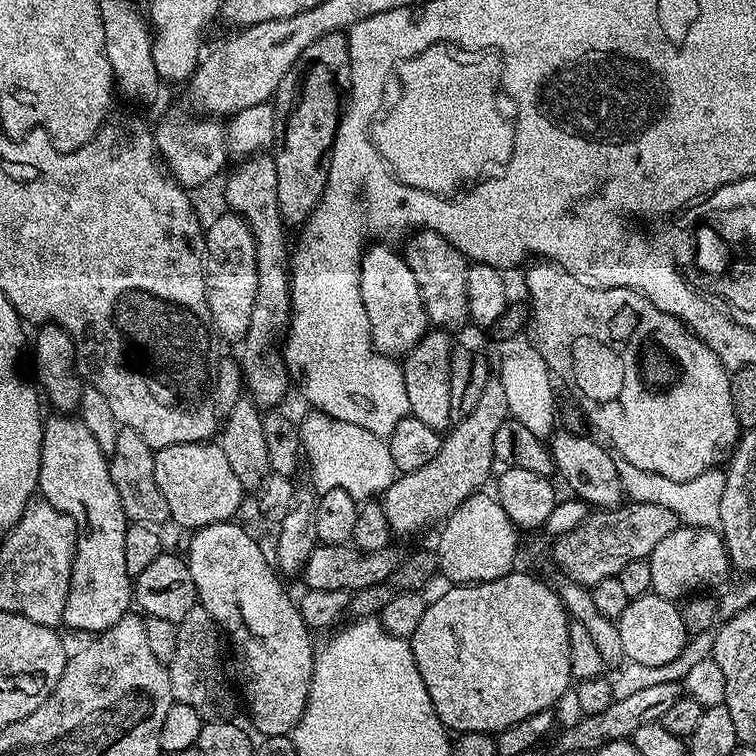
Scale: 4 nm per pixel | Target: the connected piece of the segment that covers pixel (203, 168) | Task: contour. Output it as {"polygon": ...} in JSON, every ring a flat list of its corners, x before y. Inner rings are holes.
{"polygon":[[168,116,154,128,160,159,164,161,164,167,172,179,185,190,193,190,199,184,206,183,211,176,218,175,220,171,223,173,224,162,230,154,225,125,216,118,192,116]]}

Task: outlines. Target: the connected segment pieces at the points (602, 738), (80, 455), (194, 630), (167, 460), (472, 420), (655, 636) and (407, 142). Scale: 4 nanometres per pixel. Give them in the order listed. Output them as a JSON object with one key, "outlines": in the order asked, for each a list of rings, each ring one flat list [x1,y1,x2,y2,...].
{"outlines":[[[660,680,657,684,648,684,645,688,636,688,628,692,624,697,613,699,612,704,606,710,598,714,581,715,560,737,556,740,556,748,560,752,592,752,599,753,602,746,610,742,627,740,638,730,638,726,646,726,646,722,660,720,662,714,666,714,667,708,673,702,678,702,682,695,682,688,679,683,672,680]],[[52,414,52,417,47,417,44,420,44,445,40,448,40,486,38,492,43,500,50,502,50,506,54,506,62,514,69,516,76,524,76,553,74,554,74,562,72,563,70,590,68,591,66,606,64,607,63,623,65,625,69,624,76,632,92,632,88,634,99,634,106,631,110,626,114,626,114,622,118,622,123,616,129,615,130,609,134,604,134,577,126,570,126,554,122,547,122,541,126,536,130,517,125,514,124,507,122,506,122,498,118,498,118,490,110,478,108,461,109,457,100,449,98,442,94,442,94,434,90,434,90,430,86,430,84,423,75,415]],[[197,606,176,625,178,650,166,666,172,683,172,694,177,704,194,706,205,721,223,720,231,717,236,700,228,689,228,676,224,673,224,656,220,653,222,633,205,608]],[[202,440,182,442,157,448,155,454,154,482,162,498,166,498,168,515,173,525,176,523,180,528,195,530,211,524,223,524,235,517,232,515,239,510,246,489,242,482,238,482,219,443]],[[489,378,478,398,478,406,474,406,466,419,455,421,451,431,441,439,434,459,418,470,399,473,393,484,382,493,386,522,390,522,397,537,412,536,431,524,439,525,464,499,485,487,484,483,496,464,494,434,507,419,509,414,502,382,499,378]],[[655,594,629,599,618,621,618,634,622,634,625,657,644,668,664,668,674,663,683,654,684,643,690,640,679,607,671,599]],[[424,50,397,63,394,76,398,78,400,92,392,108,383,113,384,118,371,125,370,139,375,153,383,159,385,168,400,184,426,190,433,196,448,196,462,182,474,182,483,177,490,166,507,165,516,135,509,132,508,125,501,123,493,108,493,73,496,73,494,54,489,57,453,50,431,53]]]}

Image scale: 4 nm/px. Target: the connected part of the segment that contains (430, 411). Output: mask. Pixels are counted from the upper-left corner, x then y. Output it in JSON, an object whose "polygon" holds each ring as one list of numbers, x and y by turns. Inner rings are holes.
{"polygon":[[444,330,425,332,421,340,402,360,409,413,414,418,418,418,418,422,430,426,430,430,441,434,447,433,454,424,454,417,450,410,450,356,454,341,448,336,451,335]]}

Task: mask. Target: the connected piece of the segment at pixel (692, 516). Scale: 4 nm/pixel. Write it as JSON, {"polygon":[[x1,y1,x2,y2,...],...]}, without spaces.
{"polygon":[[617,459,616,465,622,478,624,495,631,503,666,506,666,510,674,510,681,525,719,529,722,490,726,490,726,475,719,467,709,466,702,474,698,474,698,478,690,478,686,482,674,482,674,478,662,478,662,474,650,474,650,470,630,466,630,462,622,459]]}

